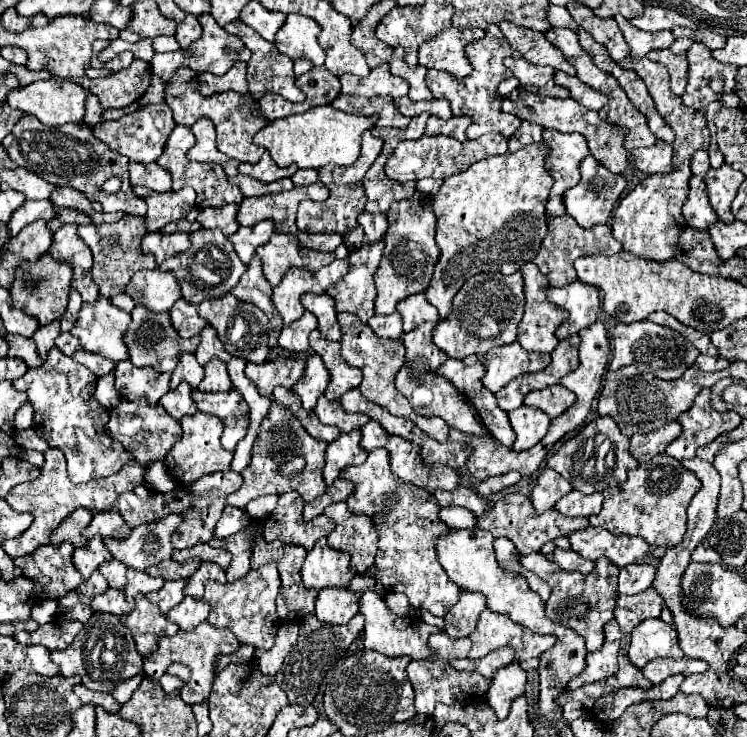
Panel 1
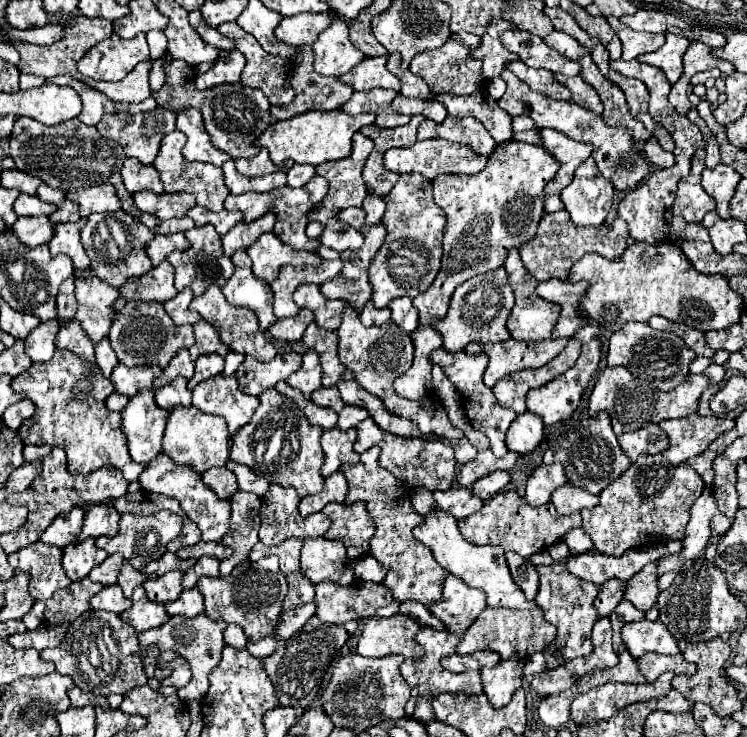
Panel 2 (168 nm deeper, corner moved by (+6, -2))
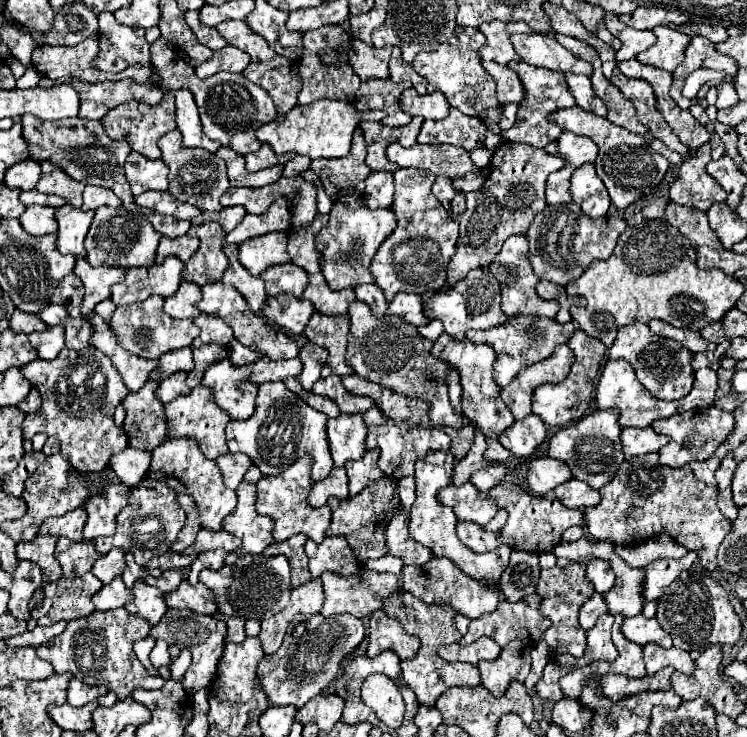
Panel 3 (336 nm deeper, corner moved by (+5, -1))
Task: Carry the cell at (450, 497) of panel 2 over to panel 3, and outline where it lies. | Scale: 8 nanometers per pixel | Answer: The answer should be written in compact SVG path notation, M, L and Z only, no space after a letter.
M465 483L461 487L447 485L437 493L437 499L441 505L451 507L457 519L461 521L473 521L473 523L485 525L497 513L495 503L491 503L491 499L479 489L475 489L475 485L471 483Z

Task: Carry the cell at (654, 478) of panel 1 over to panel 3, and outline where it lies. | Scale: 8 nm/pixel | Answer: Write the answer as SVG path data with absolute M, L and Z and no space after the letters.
M657 453L625 459L613 481L601 489L601 503L583 513L591 539L631 545L655 535L669 535L689 551L695 551L707 571L717 567L717 549L731 527L731 521L717 507L717 487L697 481L689 465L679 469L659 465Z

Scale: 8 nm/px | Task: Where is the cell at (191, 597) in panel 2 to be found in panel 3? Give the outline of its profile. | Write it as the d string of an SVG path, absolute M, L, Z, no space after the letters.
M183 579L183 583L179 583L179 589L175 589L175 593L165 595L165 601L171 609L191 609L203 615L217 613L215 593L201 581L197 585L191 585L187 579Z

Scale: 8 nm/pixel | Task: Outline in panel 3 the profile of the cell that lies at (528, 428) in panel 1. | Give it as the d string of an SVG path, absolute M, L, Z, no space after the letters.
M529 415L521 421L515 421L503 435L499 435L499 443L509 449L515 457L531 455L545 439L545 425L537 415Z

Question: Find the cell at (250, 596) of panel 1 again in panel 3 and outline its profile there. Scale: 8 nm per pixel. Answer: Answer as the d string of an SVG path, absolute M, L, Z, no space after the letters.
M243 555L233 565L223 565L217 571L205 569L199 581L213 589L217 597L219 611L225 615L235 615L243 619L269 619L279 613L289 603L289 561L285 555L263 557L263 555Z

